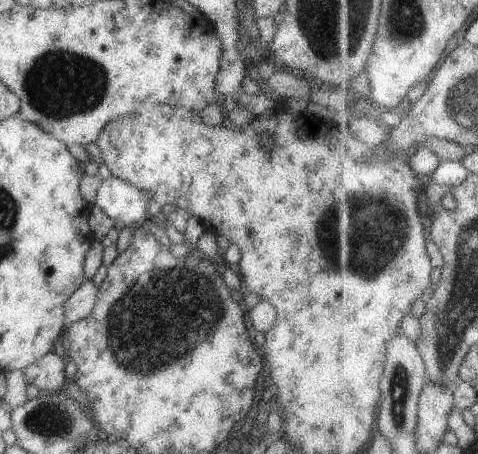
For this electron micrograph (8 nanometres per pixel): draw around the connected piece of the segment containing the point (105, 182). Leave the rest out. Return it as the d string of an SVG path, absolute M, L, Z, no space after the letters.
M111 177L102 179L98 188L95 203L110 217L113 218L119 227L135 228L141 226L151 216L148 214L149 194L138 190L136 186L124 182L121 178Z

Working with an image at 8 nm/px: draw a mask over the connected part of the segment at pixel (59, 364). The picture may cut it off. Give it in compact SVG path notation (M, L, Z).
M54 351L45 354L22 372L27 384L34 384L40 392L58 392L68 383L64 360Z

